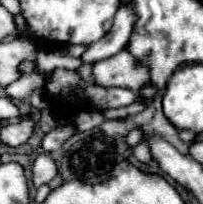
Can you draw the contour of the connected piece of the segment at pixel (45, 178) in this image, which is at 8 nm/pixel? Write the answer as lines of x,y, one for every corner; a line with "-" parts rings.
41,153
33,163
33,185
41,187
43,183
49,183
57,175
57,167
51,157

